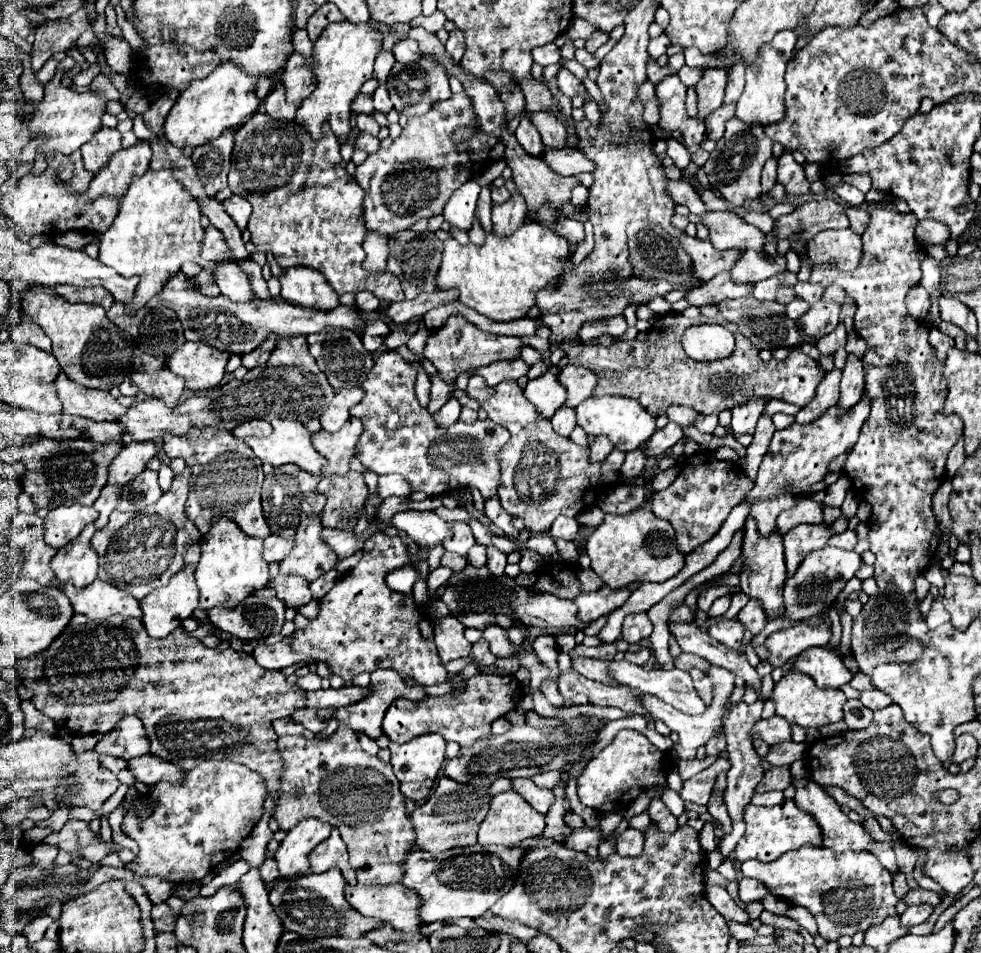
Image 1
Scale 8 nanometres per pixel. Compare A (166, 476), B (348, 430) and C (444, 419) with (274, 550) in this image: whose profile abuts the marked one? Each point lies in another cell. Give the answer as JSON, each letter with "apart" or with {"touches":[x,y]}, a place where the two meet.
{"A":"apart","B":"apart","C":"apart"}

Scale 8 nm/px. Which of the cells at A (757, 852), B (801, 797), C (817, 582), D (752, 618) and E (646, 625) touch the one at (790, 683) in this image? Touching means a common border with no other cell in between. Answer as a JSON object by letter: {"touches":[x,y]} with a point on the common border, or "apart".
{"A":"apart","B":"apart","C":"apart","D":"apart","E":"apart"}

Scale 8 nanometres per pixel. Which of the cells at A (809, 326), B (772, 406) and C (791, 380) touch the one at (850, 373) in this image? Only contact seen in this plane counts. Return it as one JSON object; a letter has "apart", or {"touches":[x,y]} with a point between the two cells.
{"A":"apart","B":"apart","C":"apart"}

